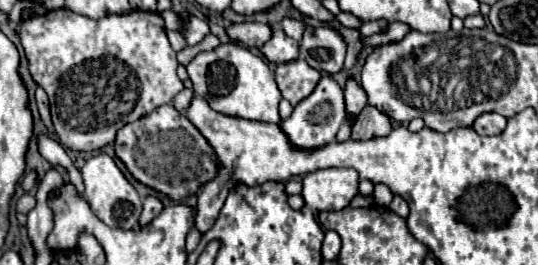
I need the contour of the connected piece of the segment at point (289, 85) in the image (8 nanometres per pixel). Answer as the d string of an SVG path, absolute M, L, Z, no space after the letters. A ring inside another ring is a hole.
M296 59L290 63L280 63L276 67L276 83L284 99L288 99L292 105L300 103L304 97L308 97L314 87L320 81L320 71L312 69L306 61Z

